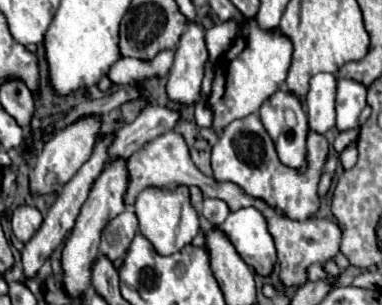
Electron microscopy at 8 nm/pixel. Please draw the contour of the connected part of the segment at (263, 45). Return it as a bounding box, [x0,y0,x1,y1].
[207,18,293,134]

